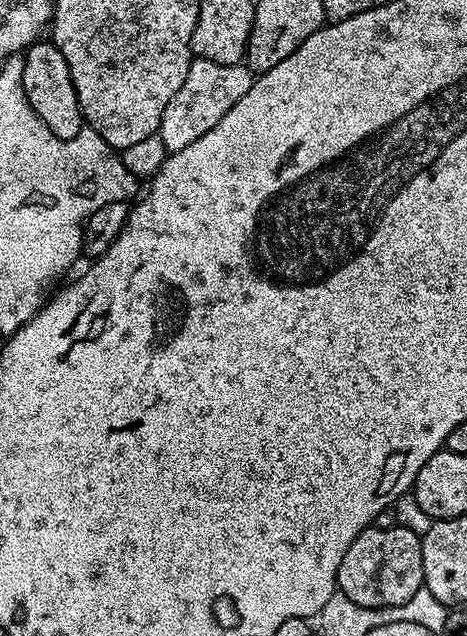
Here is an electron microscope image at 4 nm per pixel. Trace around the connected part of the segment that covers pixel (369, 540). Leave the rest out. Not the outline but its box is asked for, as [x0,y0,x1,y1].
[337,525,424,607]

